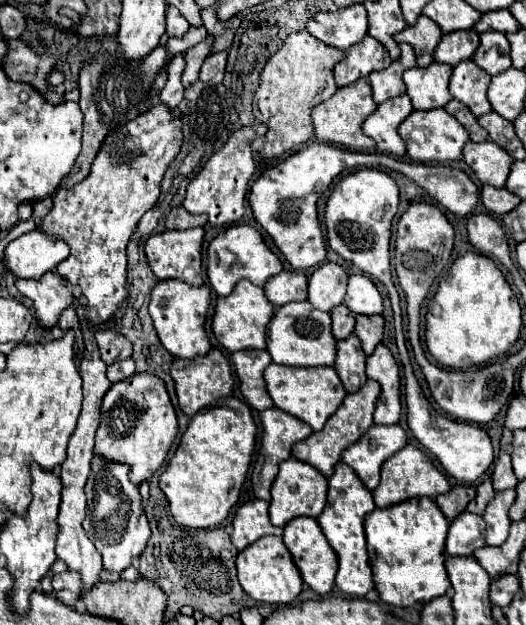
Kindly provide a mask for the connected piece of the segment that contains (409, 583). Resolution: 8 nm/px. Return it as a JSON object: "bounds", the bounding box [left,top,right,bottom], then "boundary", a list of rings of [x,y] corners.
{"bounds":[364,497,452,609],"boundary":[[[414,497],[392,507],[374,509],[364,519],[370,565],[380,599],[392,607],[422,609],[434,597],[448,593],[452,587],[444,569],[444,541],[448,521],[430,497]]]}

